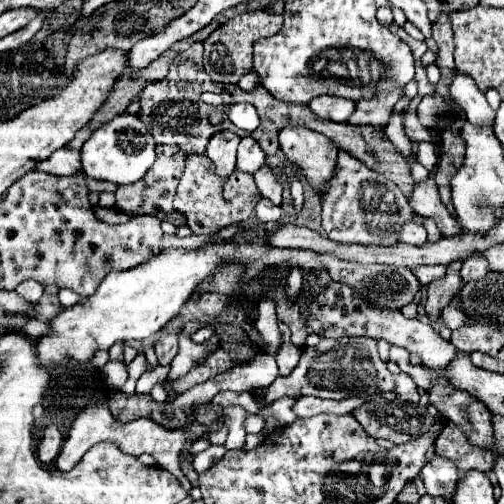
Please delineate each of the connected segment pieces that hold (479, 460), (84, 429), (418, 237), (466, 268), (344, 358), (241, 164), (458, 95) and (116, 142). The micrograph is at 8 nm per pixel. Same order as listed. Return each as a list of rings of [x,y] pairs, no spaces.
[[[447,422],[443,432],[439,434],[439,440],[435,442],[435,452],[451,460],[461,472],[469,472],[469,470],[489,472],[497,456],[495,450],[485,450],[485,448],[469,444],[461,428],[451,422]]]
[[[103,400],[101,404],[91,404],[91,406],[87,406],[79,412],[79,416],[75,418],[75,422],[69,428],[69,434],[63,442],[59,456],[55,458],[55,468],[61,470],[61,472],[67,472],[81,462],[81,458],[85,456],[85,452],[89,448],[93,448],[99,442],[111,442],[123,454],[131,454],[131,456],[141,456],[145,452],[153,454],[155,460],[159,462],[159,466],[169,470],[175,478],[179,478],[185,492],[189,492],[191,482],[185,478],[185,474],[179,468],[179,452],[185,446],[187,438],[201,438],[203,434],[205,432],[203,432],[201,424],[191,424],[187,430],[163,430],[161,426],[155,426],[155,422],[149,422],[149,420],[135,420],[133,424],[119,424],[109,412],[109,400]]]
[[[407,222],[407,226],[403,226],[403,230],[399,232],[399,240],[405,244],[413,244],[413,246],[421,246],[427,242],[427,232],[423,226]]]
[[[485,256],[479,258],[467,258],[461,266],[461,280],[463,282],[477,282],[487,276],[487,260]]]
[[[323,338],[315,348],[307,348],[301,354],[297,368],[289,376],[279,376],[269,388],[265,402],[271,404],[283,396],[319,396],[319,398],[349,398],[365,394],[395,392],[403,402],[419,402],[419,390],[415,382],[407,376],[391,376],[385,362],[379,358],[377,340],[361,338],[361,342],[347,340],[347,344],[333,344],[333,340]]]
[[[241,138],[239,150],[237,150],[237,170],[255,174],[265,164],[265,154],[259,148],[259,144],[253,138]]]
[[[457,72],[451,82],[451,98],[453,102],[465,110],[467,122],[473,126],[493,126],[495,124],[495,112],[491,106],[487,106],[485,94],[477,90],[475,82],[467,78],[467,74]]]
[[[121,114],[121,116],[113,118],[111,122],[103,124],[101,128],[97,128],[91,134],[91,138],[83,144],[83,150],[81,150],[85,174],[89,178],[107,180],[107,182],[115,182],[115,184],[133,184],[133,182],[141,180],[155,162],[155,140],[153,140],[153,136],[135,132],[133,142],[129,142],[131,150],[123,150],[123,146],[121,146],[121,140],[125,140],[129,136],[129,132],[137,130],[137,126],[139,126],[137,116]]]

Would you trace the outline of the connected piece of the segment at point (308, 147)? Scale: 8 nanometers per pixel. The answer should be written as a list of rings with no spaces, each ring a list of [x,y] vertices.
[[[289,126],[279,132],[281,150],[287,160],[305,174],[309,186],[321,194],[325,182],[331,180],[337,163],[338,147],[325,135],[305,126]]]

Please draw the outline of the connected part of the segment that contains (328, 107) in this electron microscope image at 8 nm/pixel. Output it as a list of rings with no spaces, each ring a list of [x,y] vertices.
[[[317,96],[309,102],[309,108],[313,110],[313,114],[317,114],[323,120],[347,122],[347,118],[351,116],[351,110],[355,108],[355,102],[339,96]]]

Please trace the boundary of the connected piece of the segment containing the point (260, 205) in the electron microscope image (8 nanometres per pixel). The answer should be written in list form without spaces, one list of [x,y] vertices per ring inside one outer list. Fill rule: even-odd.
[[[261,198],[261,200],[257,202],[257,206],[255,206],[255,214],[257,214],[259,222],[267,224],[267,222],[279,220],[281,214],[283,214],[283,208],[281,208],[281,206],[275,206],[275,204],[273,204],[271,200],[267,200],[267,198]]]

